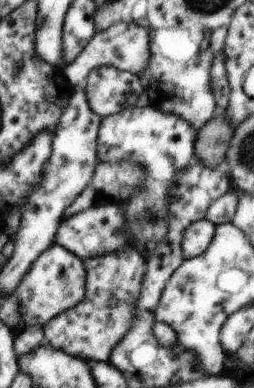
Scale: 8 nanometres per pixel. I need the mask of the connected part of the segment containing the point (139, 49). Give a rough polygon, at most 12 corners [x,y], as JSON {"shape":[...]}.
{"shape":[[133,23],[99,31],[62,69],[84,89],[97,67],[141,73],[149,35]]}

